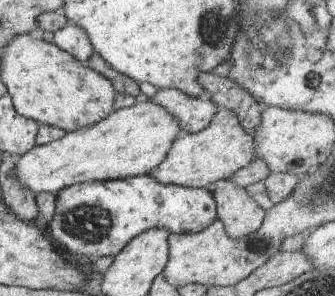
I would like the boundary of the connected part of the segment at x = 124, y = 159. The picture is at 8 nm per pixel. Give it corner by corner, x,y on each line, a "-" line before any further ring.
151,100
138,102
131,107
117,111
104,120
100,120
94,126
78,128
74,132
67,132
62,140
50,142
42,146
35,145
26,154
20,155
16,162
16,176
22,186
32,190
37,196
40,192
50,192
55,196
66,186
80,184
82,182
104,182
116,179
132,178
140,175
148,175
156,166
162,164
168,156
170,146
182,133
178,120
160,104

